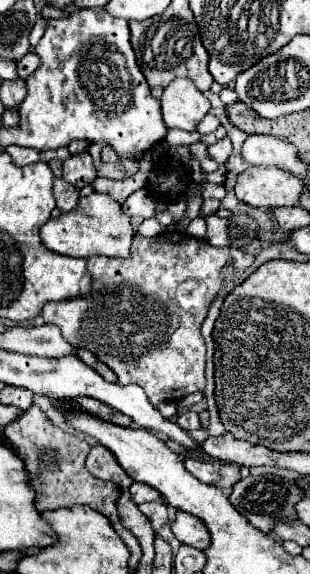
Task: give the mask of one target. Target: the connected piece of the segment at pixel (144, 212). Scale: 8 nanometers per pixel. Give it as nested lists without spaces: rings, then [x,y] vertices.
[[[139,189],[137,193],[133,193],[127,203],[123,205],[123,211],[133,217],[133,215],[141,215],[143,219],[149,219],[155,215],[155,203],[151,199],[151,195],[145,189]]]

